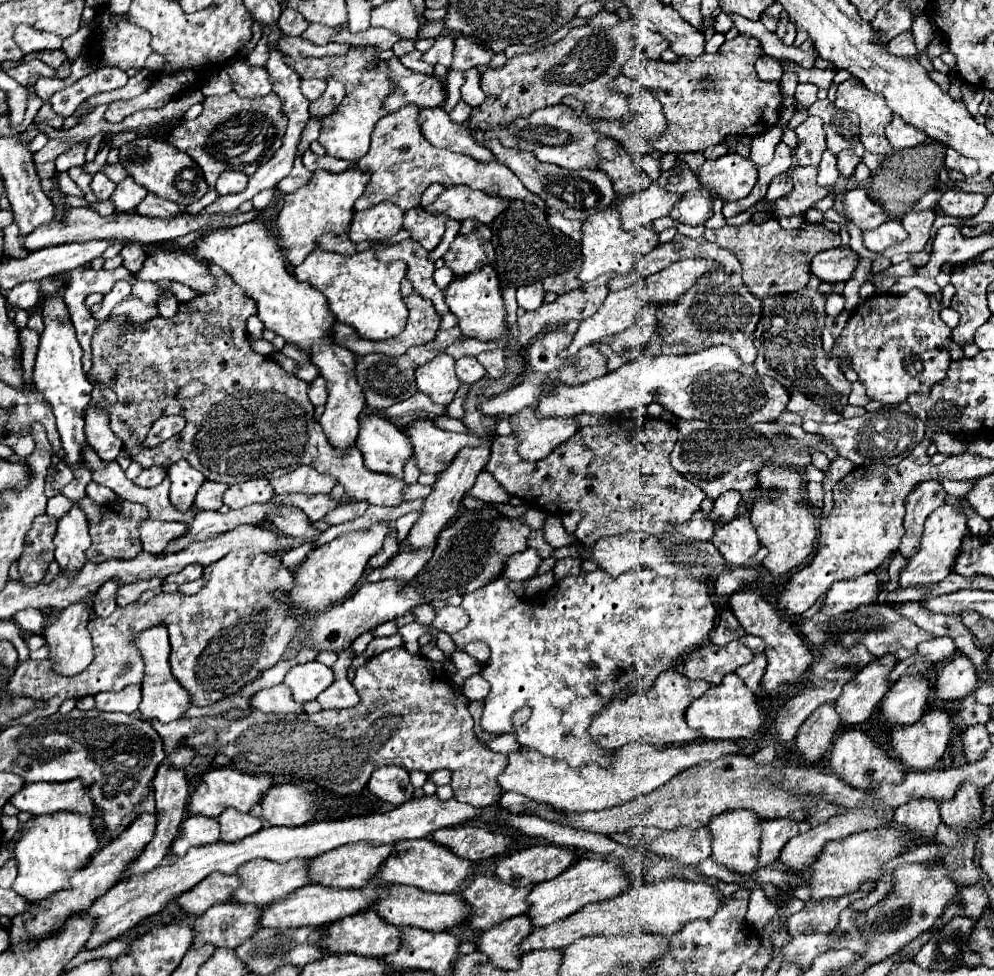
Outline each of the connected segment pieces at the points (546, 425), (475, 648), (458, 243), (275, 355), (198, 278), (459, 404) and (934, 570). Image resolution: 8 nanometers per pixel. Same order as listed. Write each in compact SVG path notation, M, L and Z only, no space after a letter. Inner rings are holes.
M532 408L510 418L510 424L512 434L518 438L518 454L526 462L542 460L578 430L574 418L538 418Z
M470 642L470 644L466 646L466 652L468 652L470 656L474 656L480 664L488 662L488 654L490 654L490 650L488 650L488 646L486 646L484 642Z
M464 220L458 236L444 254L444 266L448 266L456 276L480 270L484 264L494 262L494 246L490 242L492 232L488 226L476 220Z
M273 352L269 355L270 358L272 358L274 361L278 362L286 372L289 374L295 375L296 373L296 362L281 354L280 352Z
M158 246L148 252L144 268L136 274L140 280L174 280L190 286L196 292L210 292L214 288L214 278L208 272L208 266L186 250Z
M462 384L460 388L458 388L458 392L456 392L456 398L448 404L448 408L446 408L446 416L448 418L462 418L464 416L464 400L466 400L466 394L468 394L468 390L470 390L472 386L466 386L466 384Z
M948 504L936 508L926 520L926 528L924 528L924 534L922 534L920 550L908 560L906 568L900 572L898 586L900 588L908 588L908 586L922 586L922 584L936 584L936 582L944 580L950 574L952 562L960 554L962 538L966 534L968 534L968 526L966 526L966 516L964 516L962 508L948 506Z

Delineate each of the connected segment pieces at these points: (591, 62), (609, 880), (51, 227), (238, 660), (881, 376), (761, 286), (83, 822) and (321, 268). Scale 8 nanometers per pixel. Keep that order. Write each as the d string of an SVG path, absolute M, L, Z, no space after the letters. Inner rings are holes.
M622 20L618 22L614 28L600 28L594 30L592 26L584 24L584 26L576 26L568 32L568 36L564 40L560 40L554 46L548 46L544 50L538 50L534 54L524 54L524 56L516 56L512 60L506 62L504 68L498 70L486 70L482 74L482 90L486 92L486 100L472 108L470 114L470 126L474 130L488 130L494 128L498 124L510 124L514 118L518 116L526 116L538 108L546 108L546 106L554 106L554 104L562 104L564 96L574 96L576 100L580 100L586 108L586 114L592 118L608 118L608 120L628 120L630 118L630 110L628 110L628 98L624 94L614 94L610 92L610 82L616 76L622 74L622 66L632 58L632 54L636 52L644 52L648 58L660 58L660 54L668 48L668 40L662 34L656 34L648 28L638 26L636 22L630 20Z
M602 858L580 860L554 880L542 882L532 888L532 894L528 894L528 906L532 906L532 910L528 910L528 916L532 918L532 926L542 928L562 918L568 918L570 914L584 908L588 902L604 902L616 898L628 888L630 888L628 872L620 868L616 862L606 862Z
M72 208L68 210L66 218L62 222L54 220L52 224L44 224L40 228L36 228L26 240L24 240L24 248L26 250L42 250L42 248L50 248L50 246L58 246L58 244L72 244L72 242L86 242L92 238L112 238L118 242L142 242L142 244L164 244L164 242L172 242L178 236L184 236L188 232L204 232L214 228L234 228L246 222L252 222L260 216L260 210L250 210L250 212L240 212L234 210L232 214L180 214L180 218L168 218L168 222L160 220L160 218L144 218L136 212L132 214L120 214L114 212L110 216L100 216L94 208Z
M236 550L232 554L226 554L224 558L220 558L220 562L210 564L204 568L204 576L206 576L206 586L192 594L158 594L154 598L150 598L146 604L128 604L124 608L116 608L108 618L92 618L88 622L88 632L92 636L94 642L94 662L88 666L88 670L84 670L82 674L64 678L60 674L54 674L52 670L52 662L46 660L26 660L20 662L18 670L14 672L10 686L12 686L12 694L24 694L26 698L36 698L40 702L44 702L44 706L38 706L36 710L28 710L28 714L24 714L24 718L18 718L16 724L32 724L36 718L46 718L58 712L60 704L66 698L84 698L84 696L96 696L98 692L120 692L122 688L126 688L128 684L140 684L142 682L142 658L136 652L136 646L132 642L128 642L130 636L140 634L142 630L154 626L154 624L166 624L168 634L170 634L170 644L172 644L172 652L170 652L170 668L174 670L174 678L180 682L180 686L190 694L192 698L192 706L210 706L234 692L238 692L244 684L252 682L262 670L272 668L284 654L288 642L294 638L294 634L300 628L300 618L292 618L286 614L286 606L280 604L278 600L272 598L272 590L292 590L292 572L288 568L282 566L282 560L278 556L266 554L262 550Z
M914 288L902 296L874 294L856 306L828 356L840 360L842 372L846 370L846 360L850 360L848 366L858 374L872 400L898 404L914 392L928 394L936 382L946 378L950 334L952 330L930 308L930 298L922 290Z
M769 217L766 222L724 226L720 230L706 230L704 238L716 242L720 248L730 250L742 264L742 280L748 290L764 300L776 294L796 294L802 292L810 280L810 260L824 250L840 246L840 234L812 226L808 230L784 230L778 220Z
M56 812L48 816L32 816L26 822L26 832L14 846L14 858L18 862L18 876L12 884L20 896L28 902L38 902L56 890L68 886L68 880L88 862L96 852L98 840L92 834L92 822L88 816L72 812Z
M316 248L300 266L294 268L296 280L308 282L328 298L330 310L334 312L338 322L354 326L356 332L368 340L386 340L398 336L406 328L408 308L402 302L400 294L400 282L404 274L404 262L396 260L384 264L376 260L372 248L354 256L340 256Z

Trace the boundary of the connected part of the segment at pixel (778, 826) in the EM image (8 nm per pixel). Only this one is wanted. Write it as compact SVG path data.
M788 818L764 820L762 822L762 844L760 844L760 862L758 868L766 868L776 860L776 854L784 848L784 844L798 834L798 824Z

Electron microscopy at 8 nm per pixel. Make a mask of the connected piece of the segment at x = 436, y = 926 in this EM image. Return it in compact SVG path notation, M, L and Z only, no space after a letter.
M394 884L388 888L388 894L384 894L384 898L376 902L376 906L372 906L372 912L384 918L384 922L398 926L398 928L414 926L414 928L422 928L428 932L444 932L456 924L462 924L466 916L470 914L470 906L464 904L460 896L456 894L434 894L434 892L424 892L420 888L414 888L414 886Z

